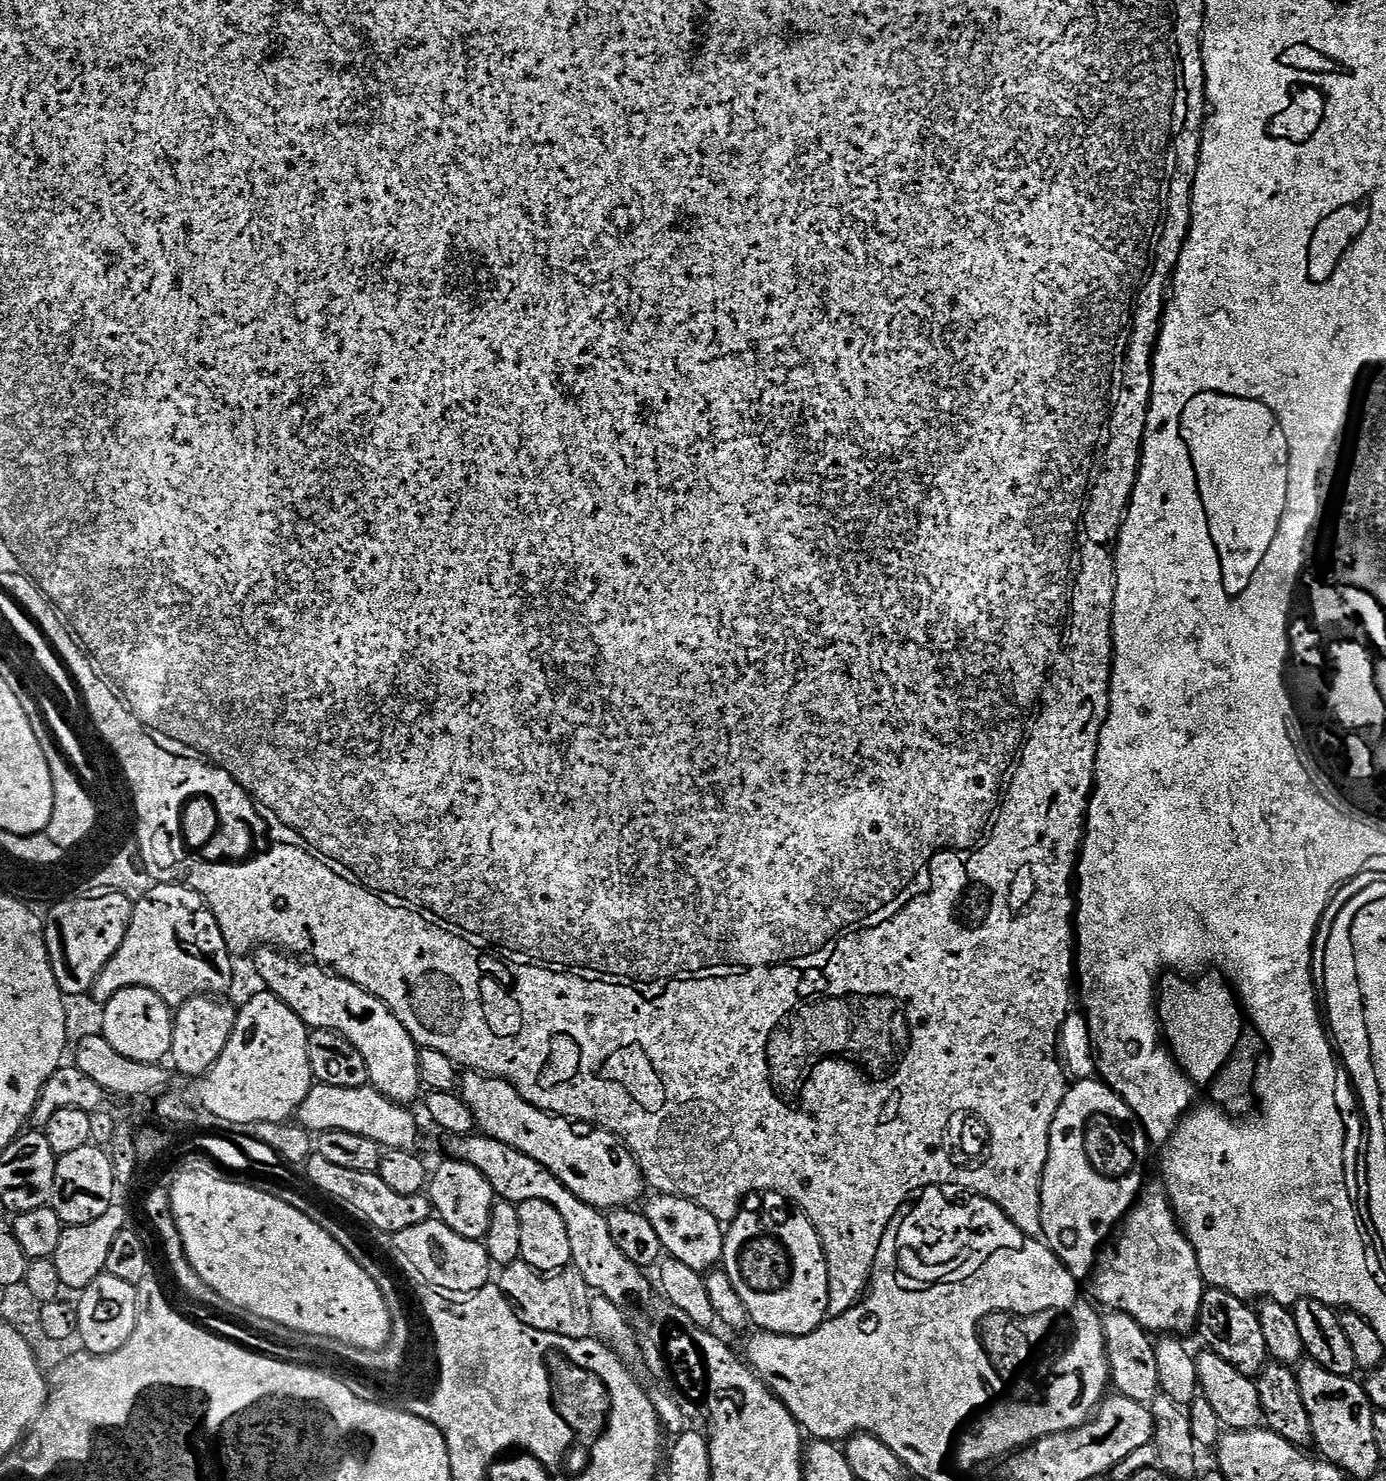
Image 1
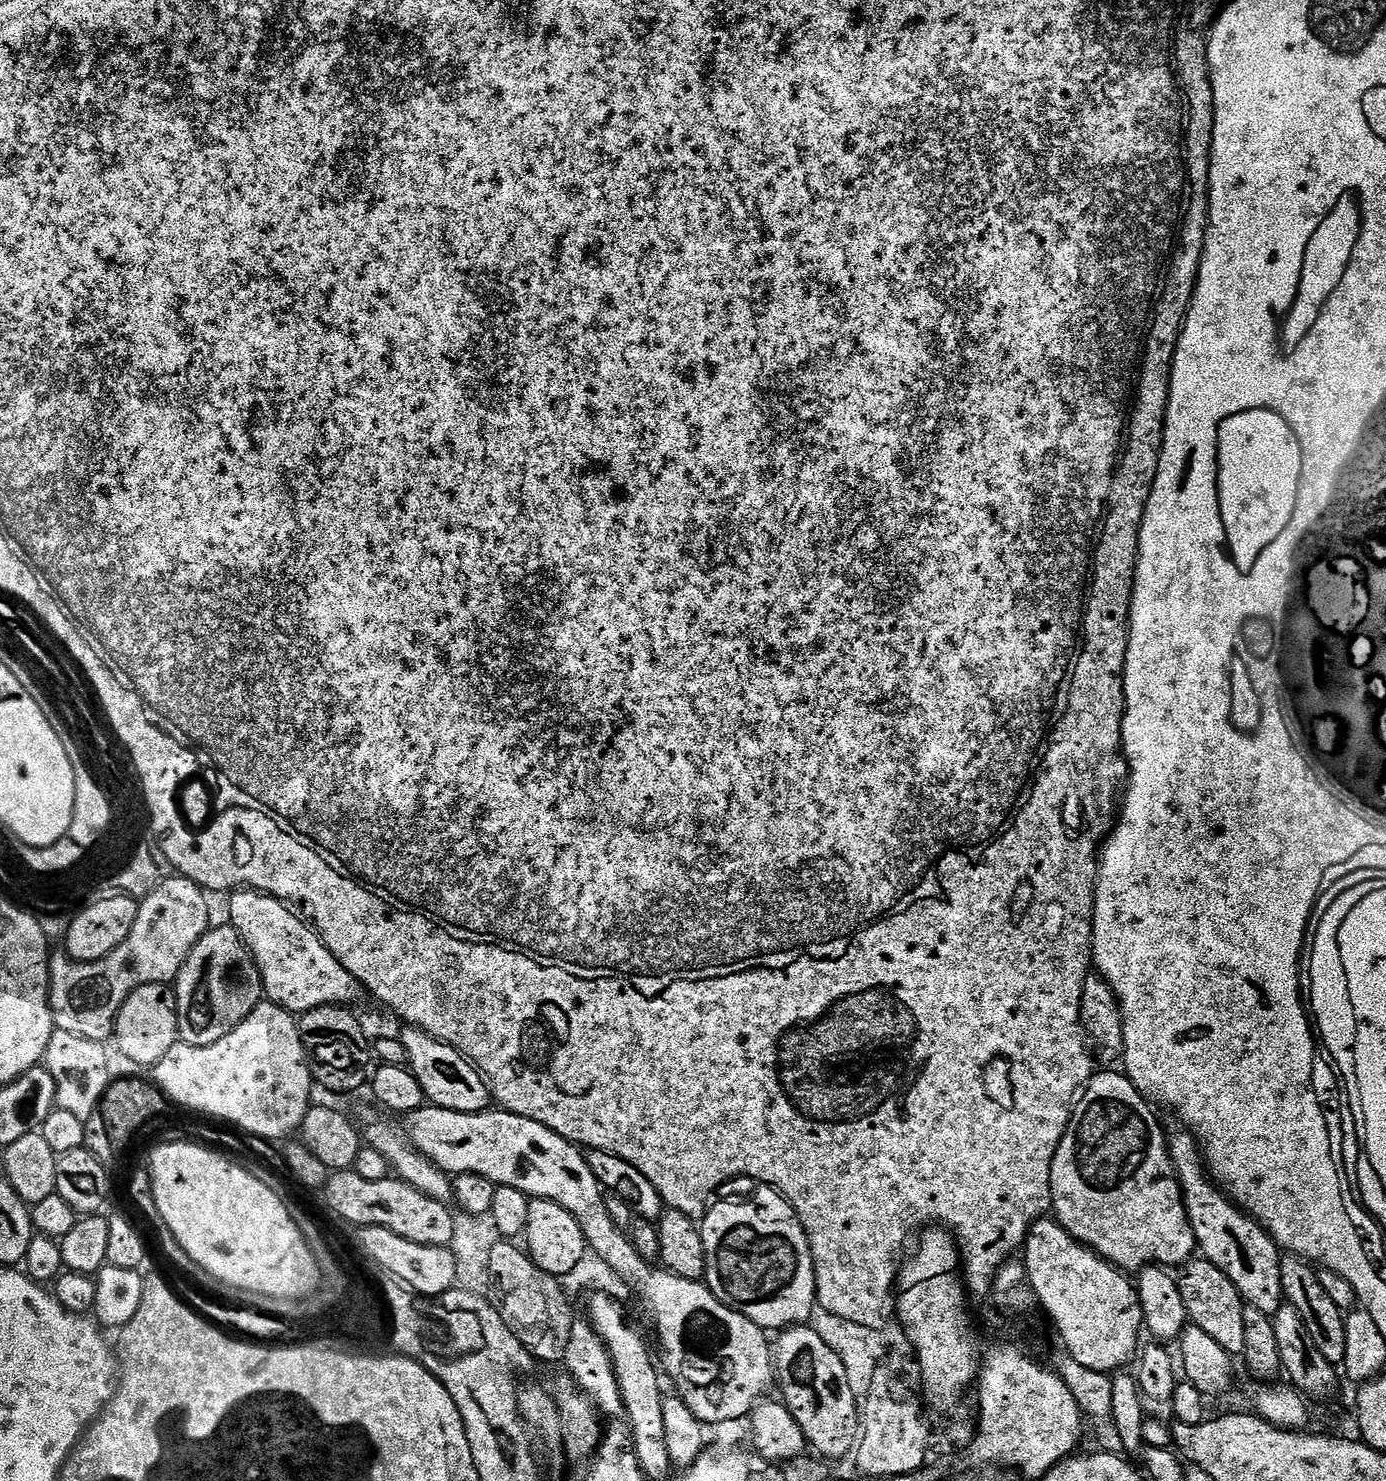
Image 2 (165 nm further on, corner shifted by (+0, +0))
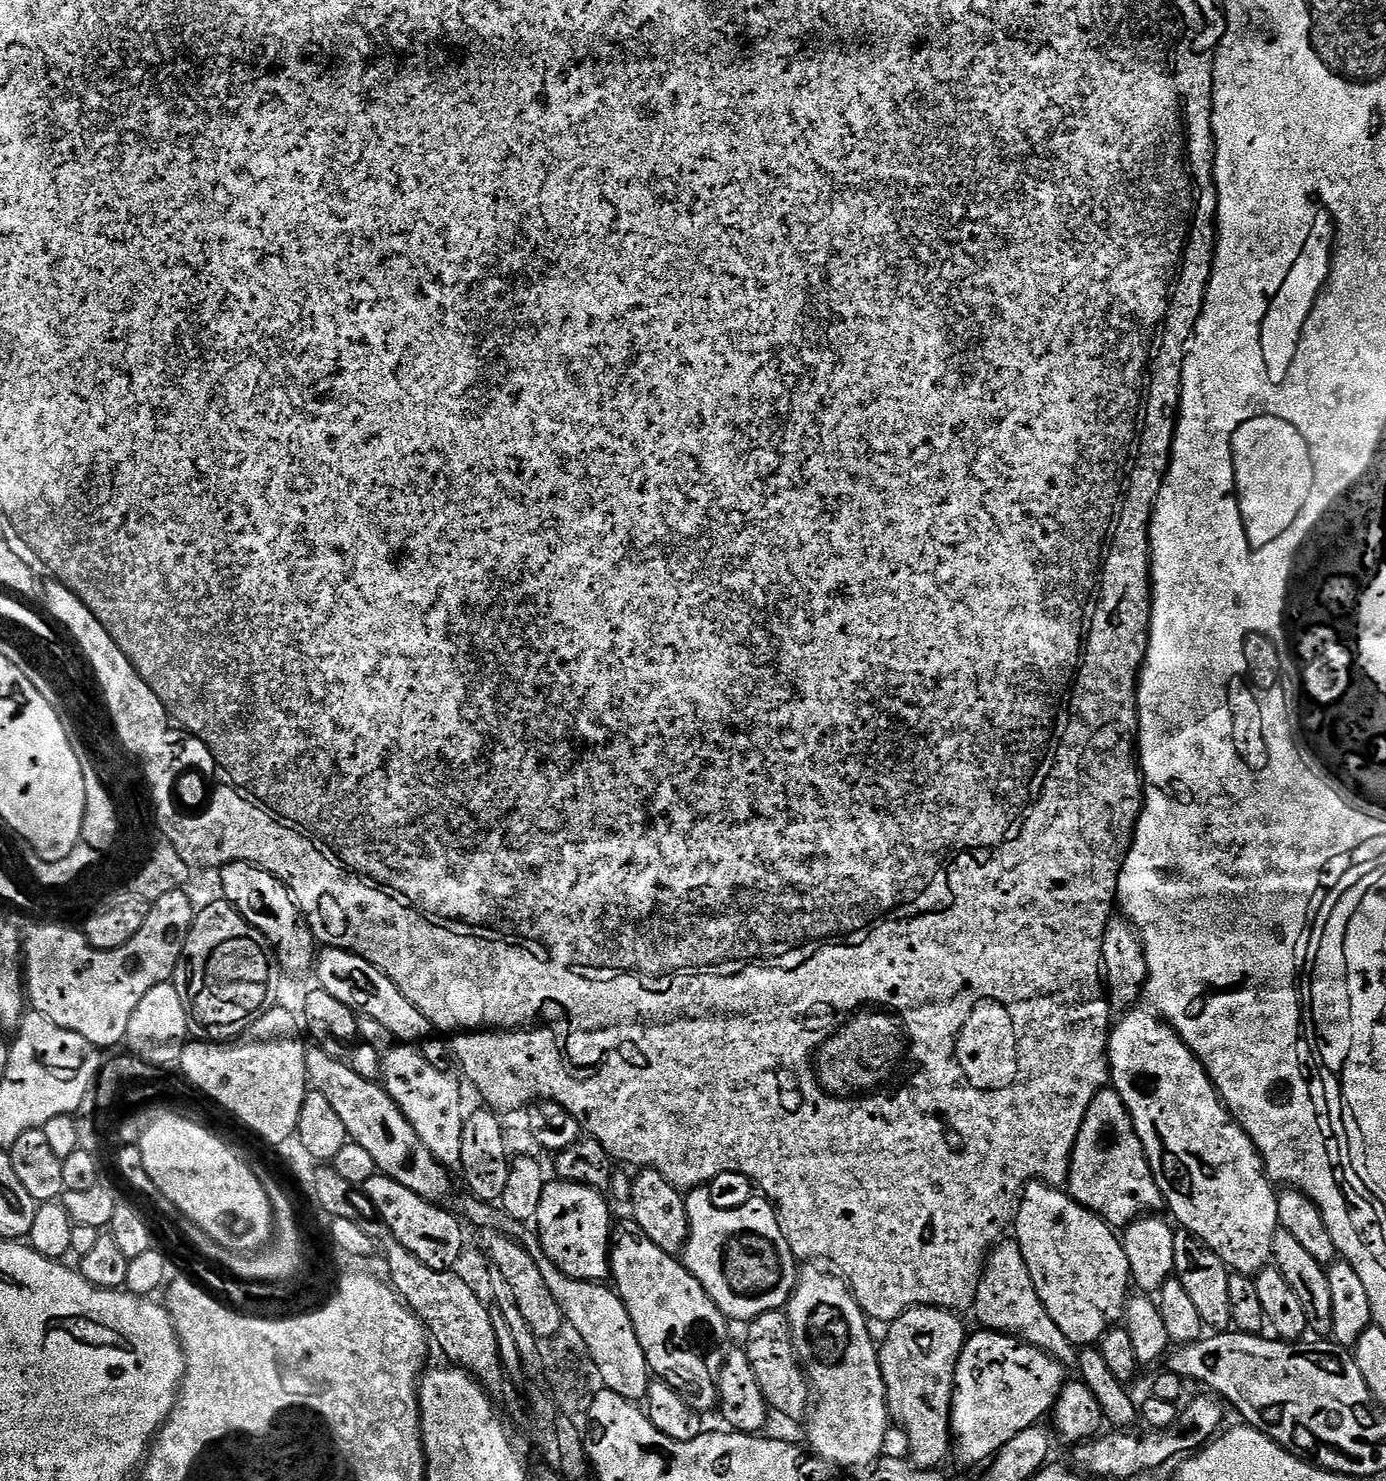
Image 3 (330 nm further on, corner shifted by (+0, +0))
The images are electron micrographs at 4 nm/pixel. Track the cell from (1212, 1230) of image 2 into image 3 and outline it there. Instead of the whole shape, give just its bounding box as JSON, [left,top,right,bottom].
[1108,1010,1281,1277]

